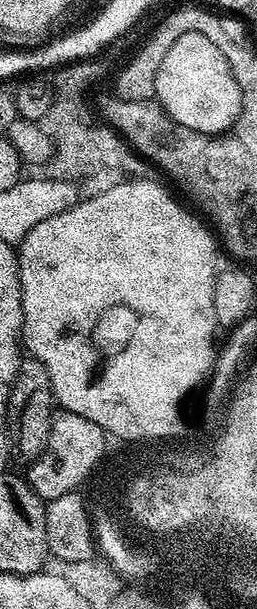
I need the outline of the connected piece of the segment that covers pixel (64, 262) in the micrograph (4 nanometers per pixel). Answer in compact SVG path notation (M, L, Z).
M146 175L139 176L137 179L124 179L118 185L111 185L103 193L96 193L87 196L87 198L87 201L86 198L79 200L78 204L60 215L52 215L52 219L44 219L44 223L36 223L36 227L32 227L32 231L28 231L28 235L21 245L17 246L18 274L20 275L20 287L22 288L22 341L24 342L24 349L29 356L44 363L44 367L52 379L55 402L61 408L72 411L76 415L84 415L84 419L92 419L92 423L96 423L107 435L117 434L128 437L136 435L142 429L164 431L168 427L172 427L172 422L174 422L176 416L178 397L182 397L186 392L199 388L210 377L211 370L214 367L216 356L214 329L216 330L216 322L214 312L212 311L212 291L214 290L214 278L216 276L216 268L214 269L214 241L216 242L216 237L213 232L210 232L211 234L206 233L207 226L203 224L204 221L201 216L194 218L160 182L149 181Z

